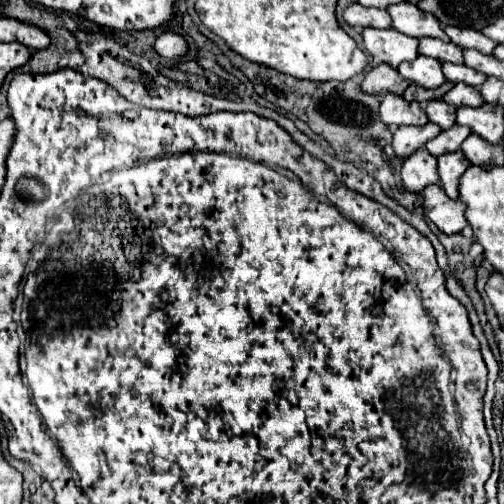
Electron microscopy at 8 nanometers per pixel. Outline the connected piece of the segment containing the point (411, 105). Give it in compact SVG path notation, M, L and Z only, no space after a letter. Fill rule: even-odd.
M385 94L379 108L381 122L385 126L425 126L427 114L419 102L407 102L397 94Z

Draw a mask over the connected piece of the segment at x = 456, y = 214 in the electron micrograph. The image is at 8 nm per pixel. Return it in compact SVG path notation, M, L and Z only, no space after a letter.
M439 184L427 186L423 190L423 210L425 216L443 232L457 234L467 226L465 220L465 204L459 200L447 198Z

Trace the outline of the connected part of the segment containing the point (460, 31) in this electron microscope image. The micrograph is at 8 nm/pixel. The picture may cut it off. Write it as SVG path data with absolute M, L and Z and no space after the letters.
M445 26L443 32L447 32L447 36L451 38L451 42L455 42L461 48L475 48L483 54L491 54L493 48L497 46L495 40L485 38L481 32L471 30L471 28L457 28L457 26Z

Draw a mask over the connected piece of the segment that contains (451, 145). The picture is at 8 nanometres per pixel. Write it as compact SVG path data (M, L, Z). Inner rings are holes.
M455 124L451 130L443 130L437 138L429 140L429 142L425 144L425 148L427 148L427 152L429 152L431 156L441 156L441 154L445 154L445 152L455 152L455 150L459 150L461 142L463 142L469 134L471 134L471 128L467 128L467 126L457 126L457 124Z

